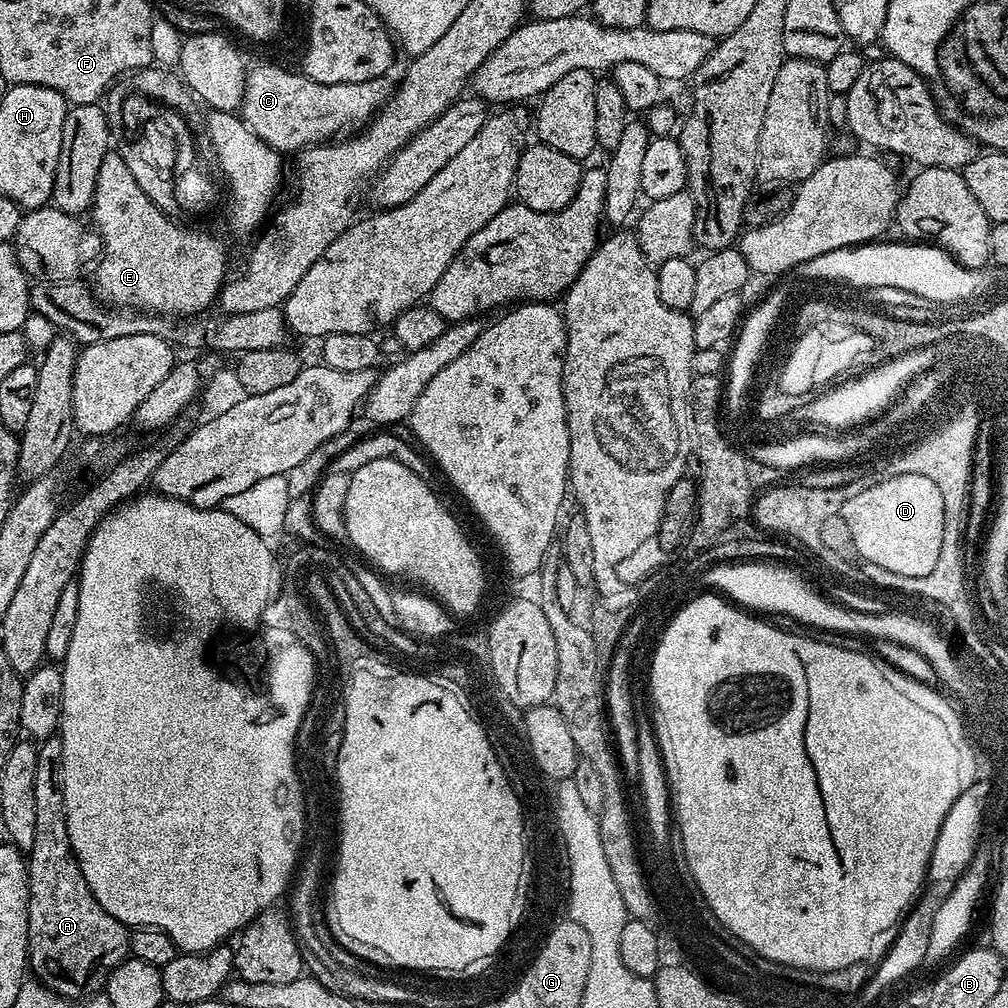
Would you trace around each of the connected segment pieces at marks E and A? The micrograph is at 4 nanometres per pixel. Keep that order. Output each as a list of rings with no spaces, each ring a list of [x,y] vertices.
[[[110,154],[102,162],[102,170],[98,170],[98,182],[94,190],[94,198],[92,199],[92,207],[90,209],[91,223],[100,234],[100,242],[102,245],[102,255],[99,257],[96,268],[96,284],[94,283],[94,291],[105,305],[115,306],[117,308],[135,308],[141,312],[151,312],[153,314],[163,314],[173,318],[191,318],[197,314],[207,313],[208,307],[217,303],[220,295],[220,289],[226,283],[226,275],[224,276],[224,248],[212,236],[207,236],[204,232],[199,232],[196,228],[183,228],[180,224],[175,224],[173,217],[162,211],[150,197],[142,190],[142,186],[138,186],[138,182],[134,182],[134,174],[130,174],[130,170],[126,166],[126,162],[119,154]]]
[[[59,735],[43,741],[36,757],[34,846],[26,856],[30,972],[51,992],[67,996],[70,1000],[79,1000],[103,993],[112,969],[129,959],[130,929],[97,902],[72,852],[66,826],[64,791],[60,788],[58,775],[62,762]]]

